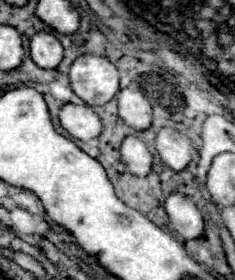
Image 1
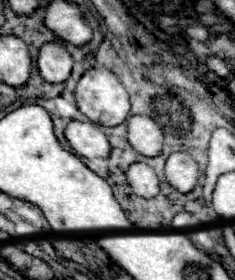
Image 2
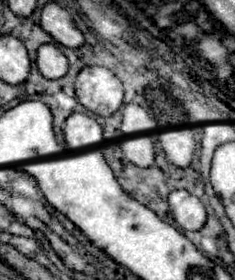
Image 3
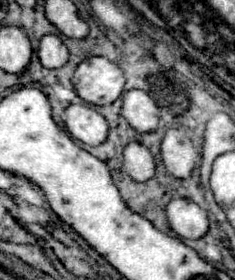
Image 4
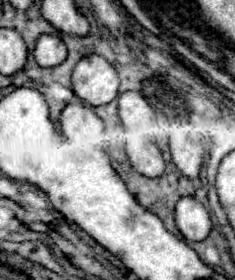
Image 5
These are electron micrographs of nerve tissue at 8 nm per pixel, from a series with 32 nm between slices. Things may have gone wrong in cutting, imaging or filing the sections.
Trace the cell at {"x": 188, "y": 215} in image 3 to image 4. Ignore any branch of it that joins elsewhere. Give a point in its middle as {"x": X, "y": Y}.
{"x": 189, "y": 219}

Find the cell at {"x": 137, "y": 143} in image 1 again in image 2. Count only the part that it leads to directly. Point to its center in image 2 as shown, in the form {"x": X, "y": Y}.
{"x": 141, "y": 177}

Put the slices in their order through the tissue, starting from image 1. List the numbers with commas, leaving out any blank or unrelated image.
1, 2, 3, 4, 5

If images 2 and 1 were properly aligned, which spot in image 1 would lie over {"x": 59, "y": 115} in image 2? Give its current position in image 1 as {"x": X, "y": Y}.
{"x": 55, "y": 99}

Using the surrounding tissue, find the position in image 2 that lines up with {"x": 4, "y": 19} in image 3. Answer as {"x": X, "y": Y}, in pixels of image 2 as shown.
{"x": 6, "y": 19}

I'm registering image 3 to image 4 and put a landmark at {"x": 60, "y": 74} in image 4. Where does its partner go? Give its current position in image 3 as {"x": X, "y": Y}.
{"x": 63, "y": 84}

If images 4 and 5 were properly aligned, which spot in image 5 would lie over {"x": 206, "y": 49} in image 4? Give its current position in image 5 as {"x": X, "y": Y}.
{"x": 205, "y": 55}

